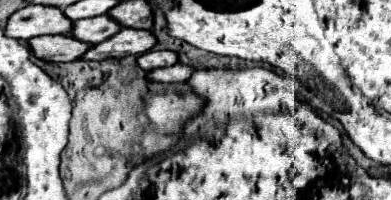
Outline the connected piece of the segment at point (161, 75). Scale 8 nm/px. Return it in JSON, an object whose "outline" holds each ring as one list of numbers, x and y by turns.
{"outline":[[178,62,174,66,158,68,158,70,148,72,148,78,150,80,156,80,156,82,186,82,194,72,196,72,196,68]]}

